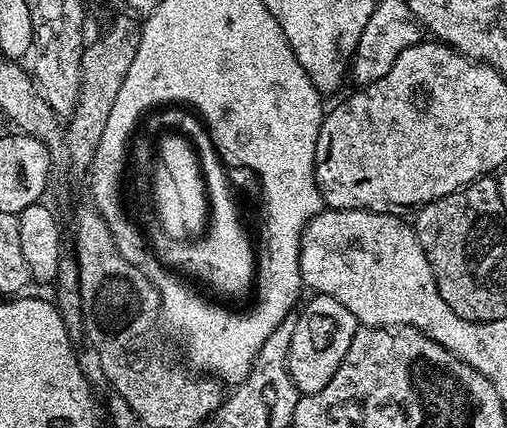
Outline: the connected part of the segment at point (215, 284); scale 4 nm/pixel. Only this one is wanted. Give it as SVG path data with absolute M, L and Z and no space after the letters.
M171 106L166 112L172 126L175 127L172 129L177 130L178 135L187 137L199 160L199 166L203 169L203 188L207 192L207 222L202 233L194 238L174 242L163 238L159 248L157 244L159 261L168 270L174 270L192 281L195 279L197 283L204 284L199 286L208 293L216 292L211 293L216 297L243 296L250 288L252 291L253 281L257 276L257 252L253 247L252 233L251 236L247 233L247 228L239 217L239 208L235 205L231 184L223 177L224 161L211 141L210 132L201 126L200 117L194 111L183 106Z

